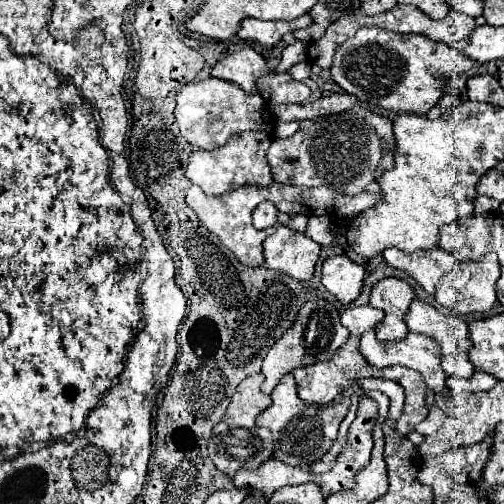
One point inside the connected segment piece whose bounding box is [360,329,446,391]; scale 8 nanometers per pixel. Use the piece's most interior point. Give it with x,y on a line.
419,352

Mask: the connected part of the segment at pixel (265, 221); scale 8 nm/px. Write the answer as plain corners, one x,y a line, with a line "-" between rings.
260,203
254,209
254,227
256,229
266,229
278,223
278,209
272,203

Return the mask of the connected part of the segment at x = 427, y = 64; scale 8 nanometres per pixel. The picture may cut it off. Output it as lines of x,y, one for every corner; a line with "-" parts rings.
362,27
352,39
348,39
344,45
338,47
332,63
332,79
350,95
358,97
362,103
372,103
388,111
396,113
416,113
426,115
442,97
446,83
472,67
480,65
478,61
472,61
470,57
464,57
464,53
458,53
454,47
446,43
428,41
424,35
400,35
388,29
380,27

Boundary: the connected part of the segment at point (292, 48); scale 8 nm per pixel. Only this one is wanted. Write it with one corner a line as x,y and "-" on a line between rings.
297,40
292,45
285,47
282,51
281,60
276,72
288,72
292,65
305,61
307,59
307,47
308,43
300,40

